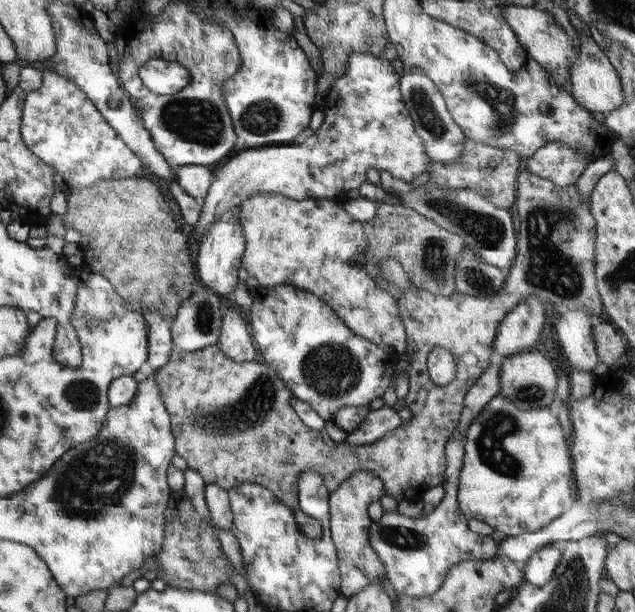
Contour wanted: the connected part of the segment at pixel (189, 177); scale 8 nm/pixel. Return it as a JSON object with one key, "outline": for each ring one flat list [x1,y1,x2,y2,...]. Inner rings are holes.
{"outline":[[188,165,175,169,176,182,190,195,203,200,210,192,214,169,209,166]]}

